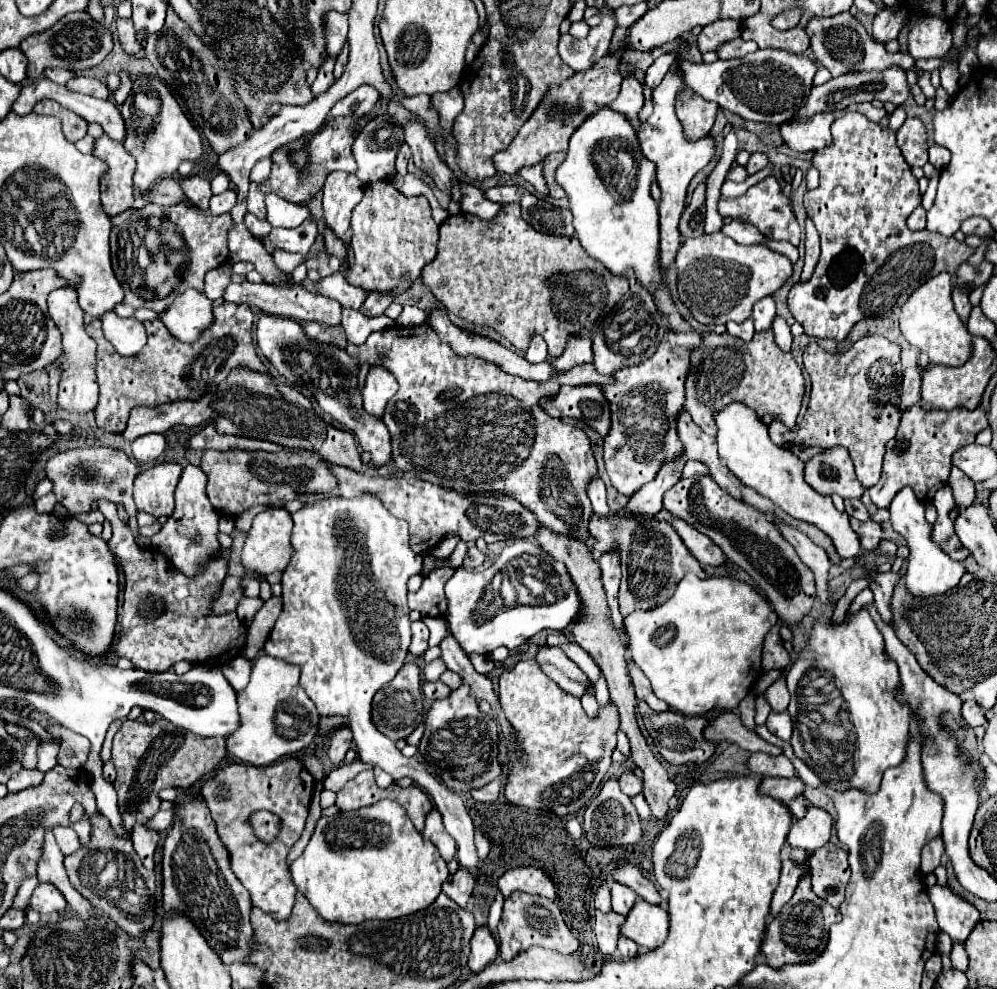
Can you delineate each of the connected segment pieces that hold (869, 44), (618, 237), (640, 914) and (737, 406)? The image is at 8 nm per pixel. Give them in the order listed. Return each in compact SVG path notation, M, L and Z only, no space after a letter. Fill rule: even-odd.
M838 13L834 17L822 17L822 19L812 17L806 25L806 33L810 37L810 49L816 61L822 67L826 67L832 73L832 77L838 77L850 71L872 71L872 69L880 71L880 69L890 69L892 65L900 65L904 71L914 67L914 59L910 55L886 53L884 45L870 39L866 29L850 13Z
M598 109L576 129L570 137L568 155L556 169L556 183L566 191L570 201L570 211L574 215L574 229L576 235L584 247L584 251L590 257L596 257L602 261L612 273L626 275L628 271L634 271L636 279L640 279L640 285L652 293L652 299L656 301L658 311L668 323L668 331L672 333L698 333L678 311L672 293L666 283L666 271L660 267L660 223L658 223L658 203L650 195L650 185L654 181L656 165L648 161L638 145L638 133L636 127L626 119L620 117L620 113L608 109ZM614 137L620 137L622 141L628 141L628 149L632 149L632 155L636 161L640 161L640 169L636 169L636 189L632 189L632 197L620 197L616 189L608 189L604 185L604 177L596 173L596 161L592 161L592 153L602 143L614 141Z
M638 899L626 915L626 921L620 925L620 933L636 941L644 951L656 949L668 937L668 913L658 905Z
M730 403L724 409L716 411L714 421L718 425L718 435L716 435L718 455L724 461L724 465L744 485L756 489L756 493L760 493L762 497L768 497L774 505L778 505L790 517L820 525L820 529L832 537L834 547L842 559L862 555L858 535L852 531L852 527L848 523L848 515L840 513L834 507L830 497L816 493L804 481L804 465L806 463L800 461L792 451L774 445L768 435L768 425L752 409L748 409L744 403Z

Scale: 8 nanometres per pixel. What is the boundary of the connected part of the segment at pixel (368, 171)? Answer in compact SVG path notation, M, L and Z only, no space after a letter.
M380 117L370 119L360 129L352 145L352 153L358 163L356 177L362 183L394 177L394 161L402 143L402 125L396 127L392 121L382 121Z

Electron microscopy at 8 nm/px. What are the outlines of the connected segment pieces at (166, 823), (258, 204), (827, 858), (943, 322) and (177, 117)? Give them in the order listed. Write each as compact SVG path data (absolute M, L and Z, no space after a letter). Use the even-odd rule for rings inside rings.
M174 810L159 811L148 823L146 828L150 831L156 831L158 833L168 830L173 822L175 817Z
M250 183L250 191L248 191L248 211L254 213L260 221L266 219L264 195L258 191L258 185L256 185L256 183Z
M834 843L816 849L810 857L810 871L814 893L832 907L838 907L844 901L844 889L850 879L846 851Z
M940 273L928 279L922 287L918 287L910 299L902 305L900 313L900 331L906 341L920 351L924 351L930 363L936 365L964 365L972 351L972 335L968 333L962 319L956 315L952 305L952 277L948 273Z
M140 77L138 81L134 81L134 91L152 91L154 97L160 99L162 103L162 111L158 117L158 125L150 131L150 133L138 133L136 125L132 121L132 113L130 113L130 101L126 101L122 105L122 117L126 121L126 139L124 139L124 149L134 155L138 167L136 167L136 175L134 175L134 185L136 189L144 195L148 193L158 181L172 177L182 161L198 161L202 157L202 139L200 133L192 127L192 123L188 121L188 117L184 115L184 111L180 109L178 101L172 97L172 93L168 91L166 85L162 85L160 79L148 79L148 77Z

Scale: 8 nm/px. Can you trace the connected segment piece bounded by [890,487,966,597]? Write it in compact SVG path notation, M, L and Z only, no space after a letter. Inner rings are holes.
M904 487L896 493L896 497L890 503L890 515L892 515L890 521L894 531L898 531L908 541L908 547L910 547L908 569L906 569L906 587L910 589L910 593L928 597L928 595L938 595L956 587L966 569L962 567L962 563L952 561L938 545L930 543L932 527L924 519L924 503L914 495L912 489Z

